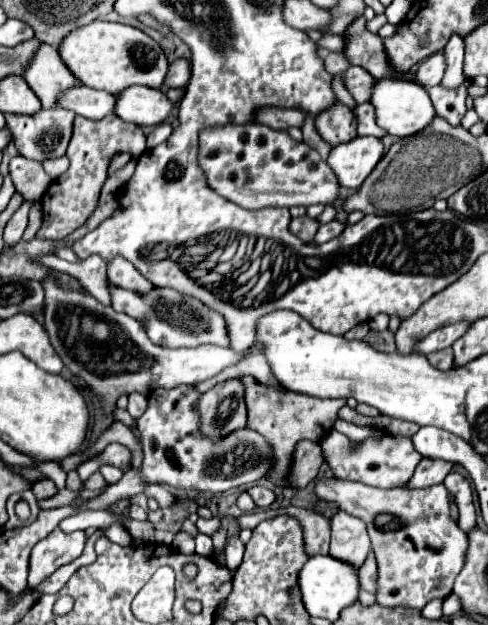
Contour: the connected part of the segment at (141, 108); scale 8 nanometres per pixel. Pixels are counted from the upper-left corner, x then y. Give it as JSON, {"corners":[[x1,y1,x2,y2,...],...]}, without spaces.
{"corners":[[130,86,116,94,114,114,136,126,156,126,168,118,172,102,162,90,146,86]]}

